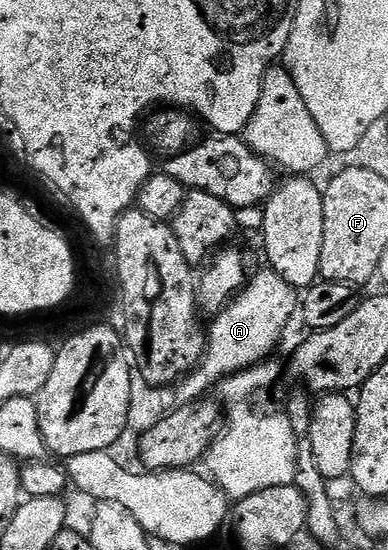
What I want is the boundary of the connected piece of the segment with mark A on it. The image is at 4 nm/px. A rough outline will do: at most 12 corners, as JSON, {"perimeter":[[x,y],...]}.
{"perimeter":[[263,268],[207,330],[205,357],[174,385],[194,404],[268,359],[299,307]]}

